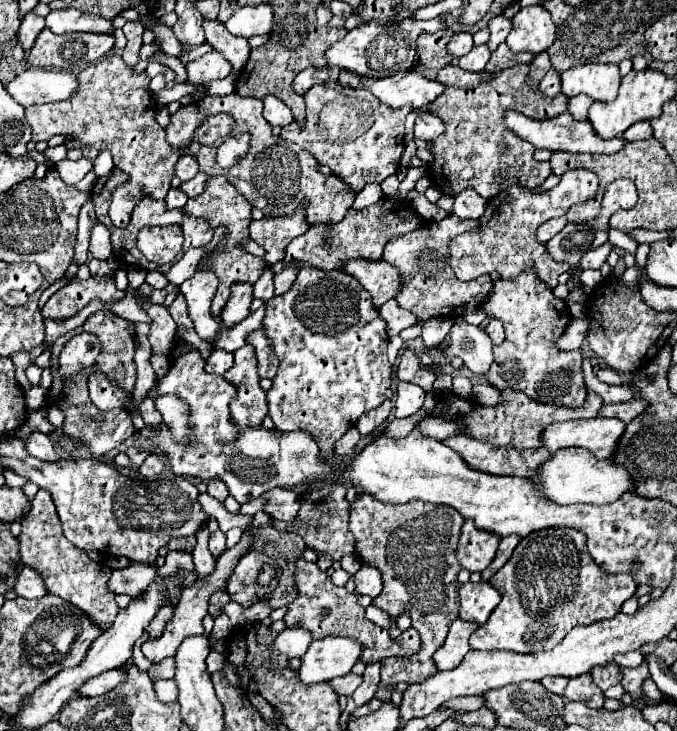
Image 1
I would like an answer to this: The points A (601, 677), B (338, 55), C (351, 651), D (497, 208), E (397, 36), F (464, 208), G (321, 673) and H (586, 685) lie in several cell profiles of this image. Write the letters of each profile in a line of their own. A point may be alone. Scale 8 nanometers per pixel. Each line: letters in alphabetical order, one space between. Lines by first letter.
A
B E
C G
D
F
H

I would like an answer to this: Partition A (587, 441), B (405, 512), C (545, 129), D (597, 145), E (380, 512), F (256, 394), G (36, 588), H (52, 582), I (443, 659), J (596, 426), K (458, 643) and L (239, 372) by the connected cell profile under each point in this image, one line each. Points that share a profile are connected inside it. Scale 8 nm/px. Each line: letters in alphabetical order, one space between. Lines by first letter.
A J
B E
C D
F L
G
H
I K

